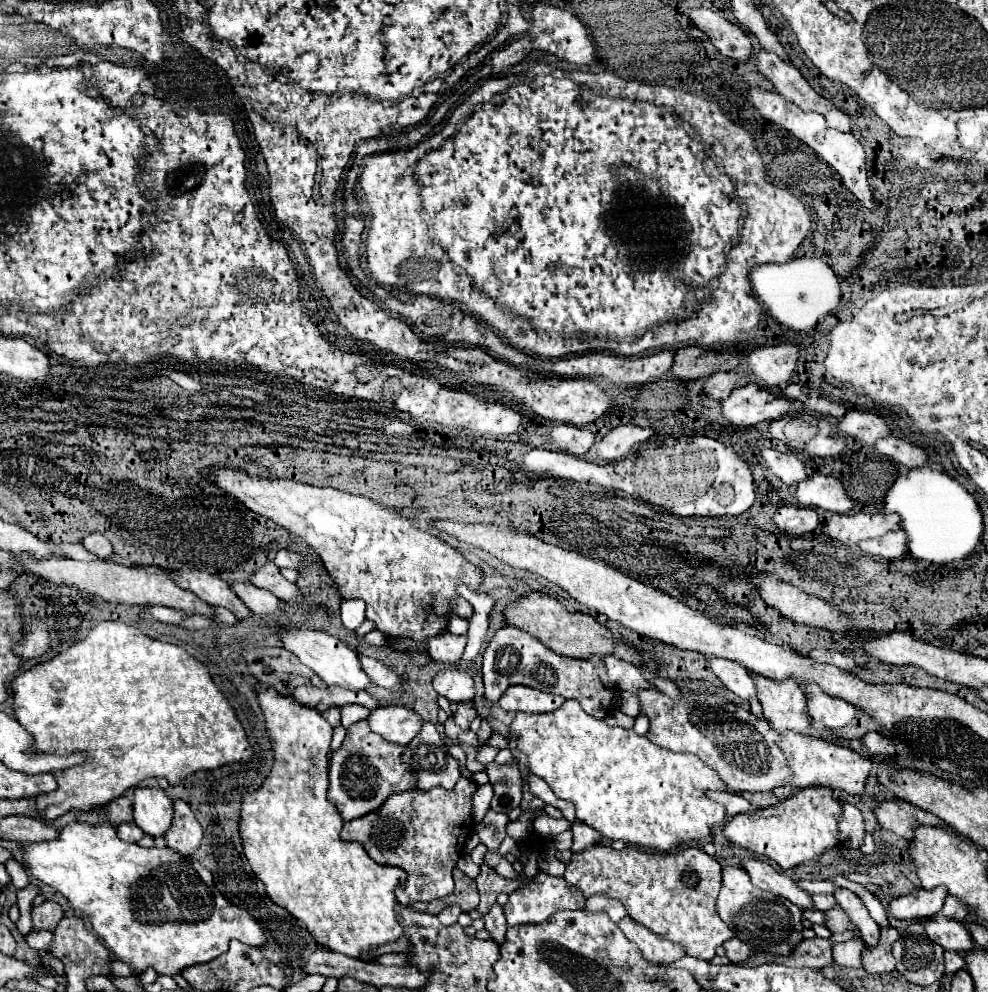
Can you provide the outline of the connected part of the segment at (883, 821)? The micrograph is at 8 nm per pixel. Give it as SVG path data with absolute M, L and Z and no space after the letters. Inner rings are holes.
M890 799L890 801L882 801L876 809L876 819L880 823L880 827L894 831L900 837L910 839L912 831L916 825L944 825L942 819L938 819L936 815L922 811L902 799Z

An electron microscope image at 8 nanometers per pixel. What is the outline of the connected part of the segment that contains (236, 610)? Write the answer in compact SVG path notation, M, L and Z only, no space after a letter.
M170 571L168 577L172 577L182 589L192 591L208 605L220 605L230 609L238 617L238 621L248 619L252 615L246 605L232 593L230 585L220 577L214 577L206 571Z

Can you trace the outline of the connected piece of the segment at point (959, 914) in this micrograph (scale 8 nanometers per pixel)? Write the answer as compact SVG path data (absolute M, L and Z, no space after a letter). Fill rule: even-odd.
M948 895L948 897L946 897L946 903L944 903L944 907L942 907L942 913L944 913L946 917L950 917L950 919L964 921L964 919L972 913L972 909L968 909L968 905L964 905L960 899Z

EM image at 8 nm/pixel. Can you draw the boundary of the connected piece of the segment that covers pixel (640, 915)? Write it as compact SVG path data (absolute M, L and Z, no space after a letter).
M596 843L596 845L590 845L588 849L572 855L572 861L566 865L564 877L568 879L570 885L578 887L584 893L584 897L604 893L608 897L622 901L628 915L636 923L648 927L656 935L662 935L662 937L678 943L690 957L710 961L716 955L716 947L732 937L730 927L716 913L716 899L718 899L718 893L722 887L720 873L722 873L720 863L714 857L706 855L698 847L688 847L678 853L654 853L654 851L634 849L628 845L622 851L616 851L612 847Z

